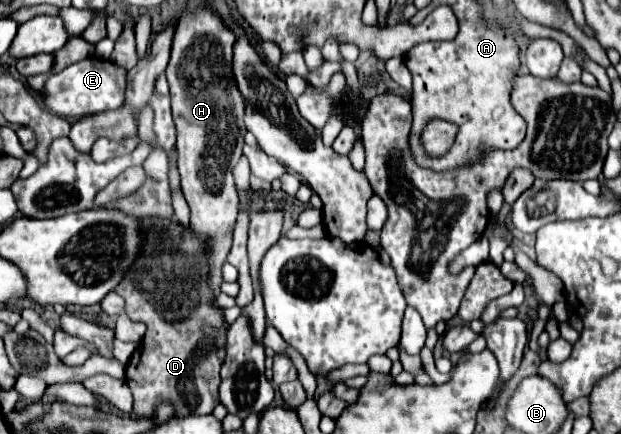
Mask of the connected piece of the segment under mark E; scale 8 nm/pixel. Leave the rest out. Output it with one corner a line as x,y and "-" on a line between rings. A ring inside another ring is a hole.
91,56
85,60
79,60
65,70
51,74
43,86
41,98
49,112
63,116
63,118
83,118
89,114
113,110
121,106
121,98
125,96
127,86
127,70
113,64
111,60

